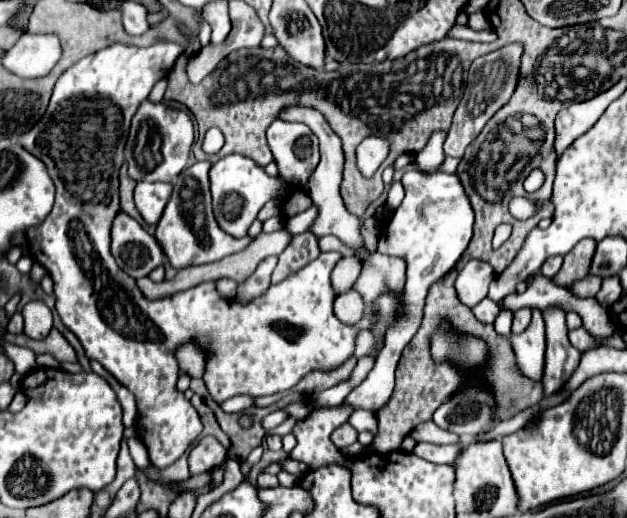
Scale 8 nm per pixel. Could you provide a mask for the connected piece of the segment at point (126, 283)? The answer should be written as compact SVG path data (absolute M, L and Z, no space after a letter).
M159 39L149 47L135 47L125 43L113 43L93 55L83 57L71 69L67 69L55 83L47 113L39 119L33 129L19 137L19 143L39 157L53 183L55 183L55 205L47 215L43 225L35 229L27 229L27 255L41 263L47 273L51 269L59 269L55 273L55 309L63 321L63 325L77 335L81 341L87 359L97 359L121 385L125 385L137 401L137 437L149 449L149 459L155 467L163 469L175 459L179 459L189 445L201 435L201 419L193 405L177 391L179 379L179 363L175 359L177 347L197 341L205 349L205 373L203 381L215 401L225 401L233 395L251 395L263 397L279 391L293 389L307 373L311 371L331 371L343 365L355 351L355 339L359 331L371 331L375 327L377 299L385 293L399 295L405 287L405 265L403 259L371 253L361 261L361 273L355 281L355 289L363 303L363 317L355 325L341 323L333 313L335 291L331 285L331 271L341 259L341 253L329 251L321 253L317 259L307 263L303 269L295 271L291 277L277 285L269 285L269 289L247 303L239 303L237 299L225 299L217 291L217 281L207 281L187 291L173 293L161 299L147 299L133 277L123 273L113 255L111 255L111 221L115 213L121 211L119 205L119 169L125 163L125 143L129 135L129 125L139 109L139 105L147 99L155 81L163 79L175 65L177 57L183 53L183 45Z

